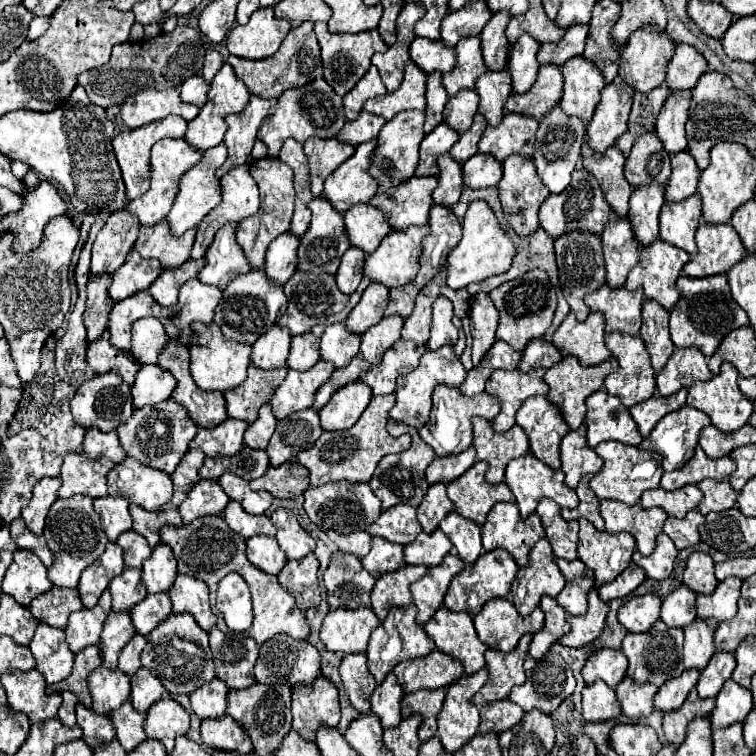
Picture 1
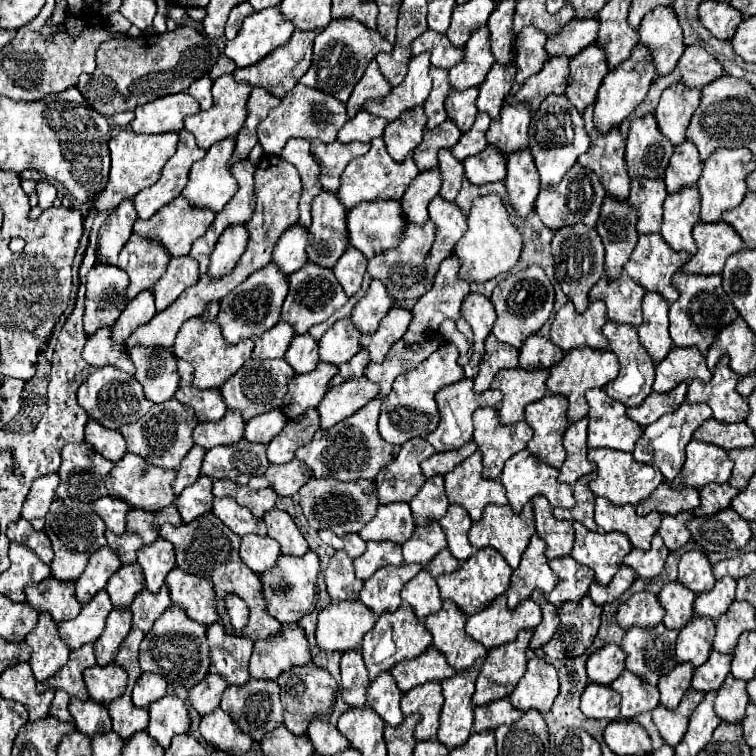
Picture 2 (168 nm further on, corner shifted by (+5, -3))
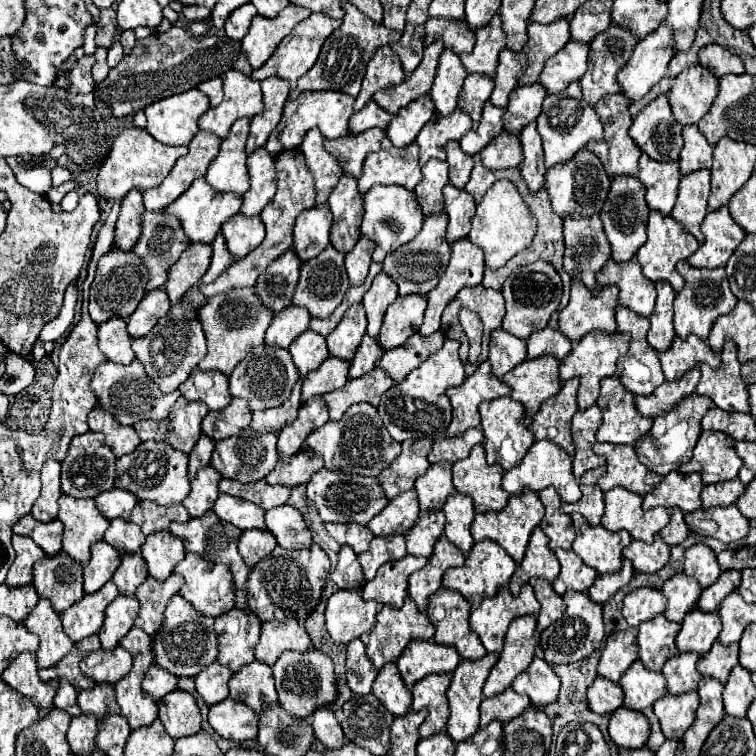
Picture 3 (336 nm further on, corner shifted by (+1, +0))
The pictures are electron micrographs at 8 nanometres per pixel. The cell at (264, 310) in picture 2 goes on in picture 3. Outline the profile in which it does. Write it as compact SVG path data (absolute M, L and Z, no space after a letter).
M288 249L260 275L256 293L260 301L274 313L286 309L292 303L292 295L300 277L300 265L302 261L296 259L296 251Z

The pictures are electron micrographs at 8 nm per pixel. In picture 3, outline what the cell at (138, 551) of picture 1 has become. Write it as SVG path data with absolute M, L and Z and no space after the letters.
M112 519L104 539L108 543L112 543L112 547L118 549L120 553L136 553L146 541L140 527L132 521L124 521L124 519Z

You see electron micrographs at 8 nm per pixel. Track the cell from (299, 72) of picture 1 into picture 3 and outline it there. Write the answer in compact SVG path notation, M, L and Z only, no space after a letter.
M312 13L308 19L304 19L302 23L298 23L298 25L294 27L294 31L278 45L276 53L274 53L260 69L256 69L256 71L252 73L252 79L264 81L264 79L276 75L276 77L280 77L280 79L290 81L290 87L296 89L296 81L298 81L304 73L308 73L308 71L312 69L312 65L316 63L316 59L318 59L318 55L320 55L320 49L322 49L322 45L324 45L324 39L328 39L328 35L330 35L332 31L336 31L336 29L340 27L340 23L342 23L340 19L332 19L332 17L322 15L322 13Z

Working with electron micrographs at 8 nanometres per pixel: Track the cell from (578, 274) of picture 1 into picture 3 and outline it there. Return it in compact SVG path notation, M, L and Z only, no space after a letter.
M572 215L564 219L564 243L566 243L566 253L564 253L564 269L572 277L584 279L584 285L596 293L596 273L604 267L604 263L610 259L610 243L604 235L600 215L592 217L582 217L582 215Z

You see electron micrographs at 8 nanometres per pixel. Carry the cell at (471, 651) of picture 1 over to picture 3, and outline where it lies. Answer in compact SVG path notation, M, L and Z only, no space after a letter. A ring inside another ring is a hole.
M438 589L434 595L430 595L430 603L428 603L428 615L430 621L436 627L436 643L442 645L452 645L458 649L462 659L480 659L486 655L486 649L482 645L482 641L478 639L478 635L470 629L470 603L458 593L458 591L450 591L450 589ZM440 603L446 609L446 619L444 621L436 621L432 617L432 609L434 605Z

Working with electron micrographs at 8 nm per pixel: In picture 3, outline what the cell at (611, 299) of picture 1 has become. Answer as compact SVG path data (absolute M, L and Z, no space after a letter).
M608 259L608 263L598 271L598 283L602 287L612 283L618 285L620 303L630 307L634 313L650 317L650 313L654 311L654 281L642 275L642 267L636 259L628 263L612 263L612 259Z

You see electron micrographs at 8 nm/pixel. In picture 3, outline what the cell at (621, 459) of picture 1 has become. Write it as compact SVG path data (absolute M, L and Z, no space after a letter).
M596 443L594 453L606 457L608 471L600 479L602 491L624 487L628 491L646 495L662 481L660 475L652 473L646 465L638 461L634 447L612 447L612 443Z

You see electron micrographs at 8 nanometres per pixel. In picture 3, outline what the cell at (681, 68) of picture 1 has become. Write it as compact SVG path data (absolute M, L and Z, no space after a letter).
M706 45L704 49L700 49L700 61L698 63L702 67L710 69L716 77L722 77L728 73L744 73L742 59L720 45Z

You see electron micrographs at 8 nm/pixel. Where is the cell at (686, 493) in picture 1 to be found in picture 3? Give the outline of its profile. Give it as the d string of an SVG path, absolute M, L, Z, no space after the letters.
M672 471L662 479L662 483L654 491L650 491L644 497L642 509L680 507L684 513L696 511L702 505L700 501L702 489L704 489L704 483L700 479L700 473L682 475L678 471Z

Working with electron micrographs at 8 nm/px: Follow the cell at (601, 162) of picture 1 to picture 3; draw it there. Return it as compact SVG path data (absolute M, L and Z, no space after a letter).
M618 93L618 95L602 97L594 107L604 123L604 135L596 143L588 143L586 149L592 151L602 161L602 165L610 177L614 177L614 175L638 175L638 159L640 159L642 151L636 147L636 143L628 135L628 129L632 125L628 105L630 105L630 99L622 93Z

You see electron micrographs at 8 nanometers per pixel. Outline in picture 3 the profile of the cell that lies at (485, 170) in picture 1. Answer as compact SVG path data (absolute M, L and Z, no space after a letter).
M504 131L496 139L492 139L482 151L480 151L482 163L486 169L508 169L508 167L518 167L522 163L522 145L516 135L510 135Z

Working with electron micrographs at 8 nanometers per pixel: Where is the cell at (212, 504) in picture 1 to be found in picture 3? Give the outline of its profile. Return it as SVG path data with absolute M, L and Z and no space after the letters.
M202 467L196 473L196 479L192 481L190 495L182 501L190 517L202 517L208 509L214 507L214 501L218 499L218 481L222 475L214 467Z

